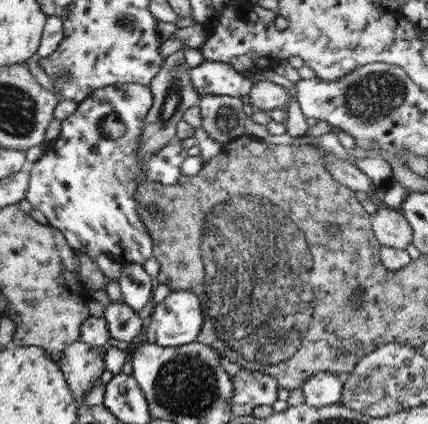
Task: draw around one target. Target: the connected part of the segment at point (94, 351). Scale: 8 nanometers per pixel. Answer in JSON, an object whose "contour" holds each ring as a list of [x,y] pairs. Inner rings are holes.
{"contour":[[[72,342],[66,346],[57,359],[59,367],[68,389],[71,391],[74,403],[83,404],[83,395],[98,383],[100,376],[106,372],[104,369],[103,357],[107,347],[90,346],[83,342]]]}

